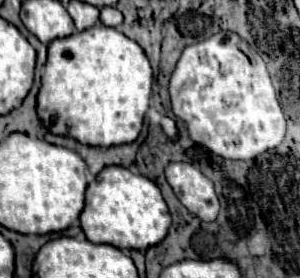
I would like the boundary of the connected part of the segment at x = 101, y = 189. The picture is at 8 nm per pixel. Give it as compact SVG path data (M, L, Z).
M104 167L86 189L86 205L80 213L80 225L88 241L108 243L118 249L146 251L158 245L170 227L172 219L162 199L160 189L144 175L134 175L124 167Z

